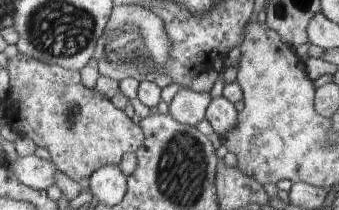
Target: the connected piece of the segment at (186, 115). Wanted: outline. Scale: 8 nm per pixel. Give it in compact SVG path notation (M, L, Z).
M182 88L169 104L169 112L177 122L194 127L206 119L211 101L209 91L195 92L189 88Z

